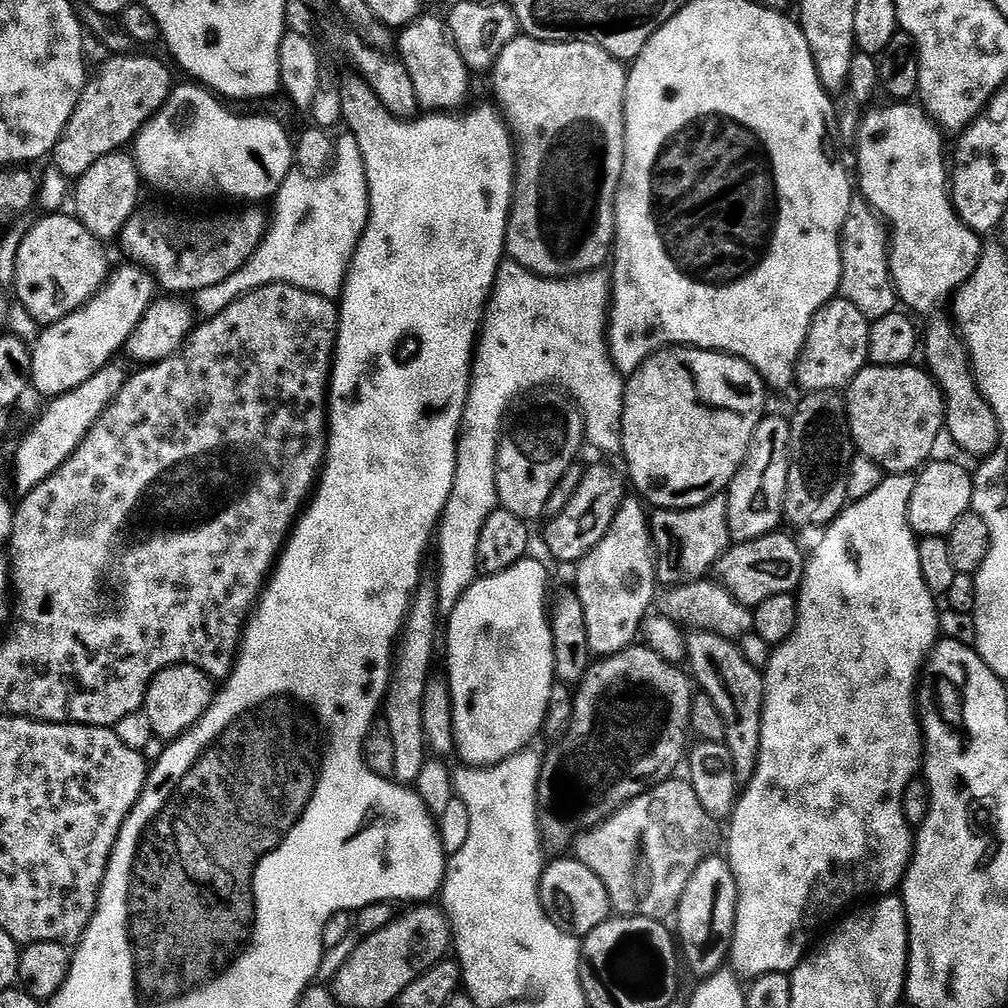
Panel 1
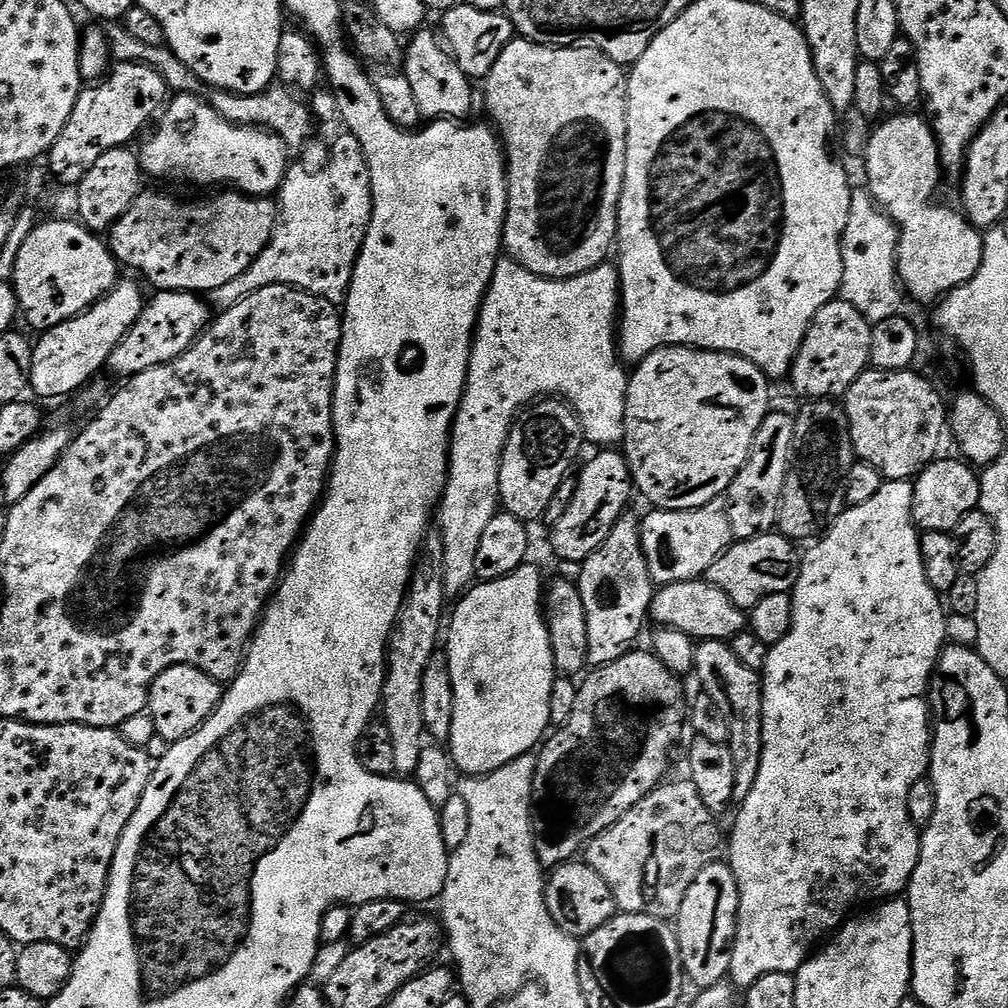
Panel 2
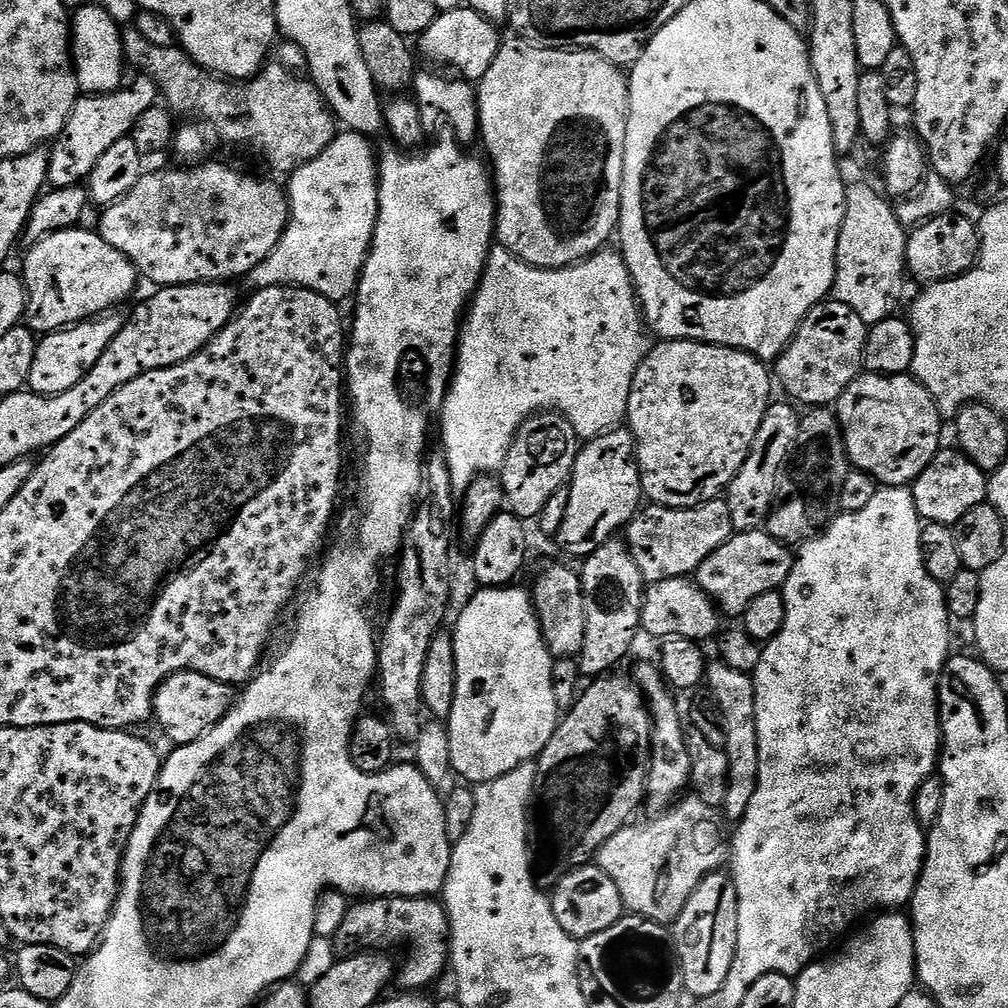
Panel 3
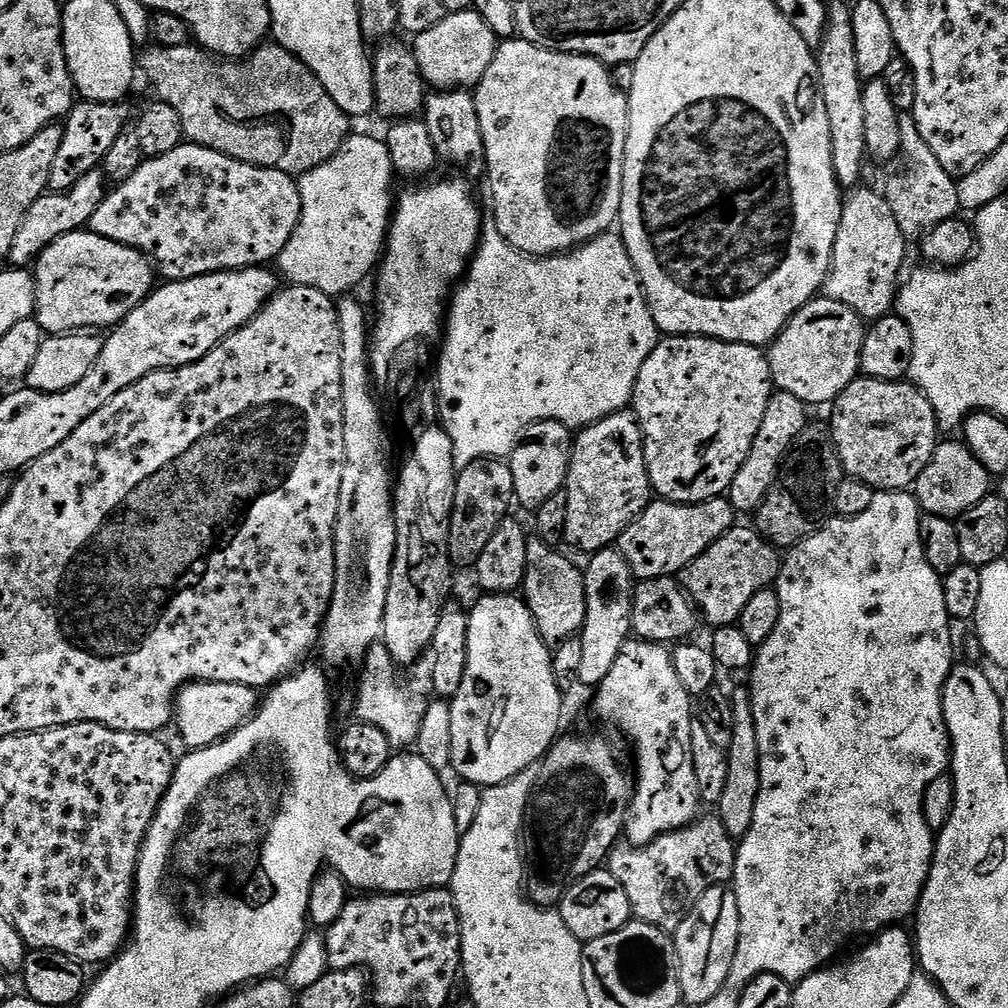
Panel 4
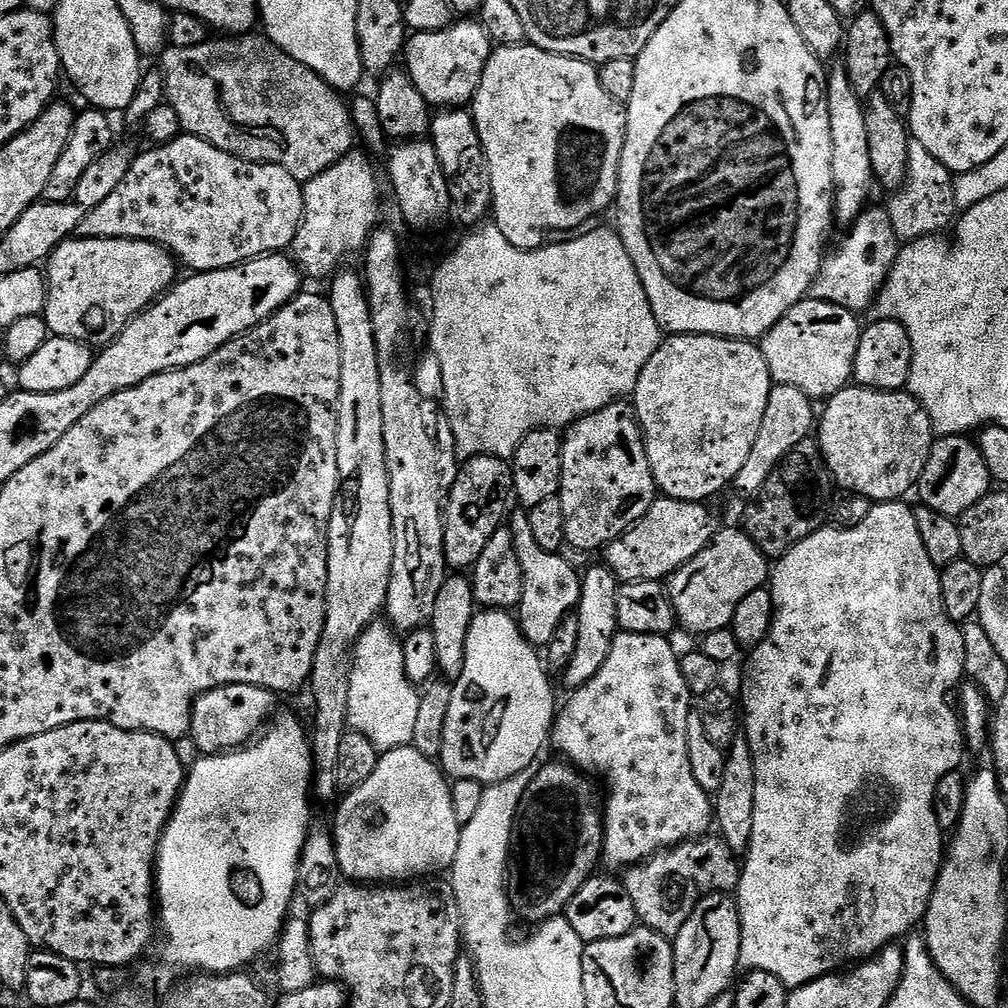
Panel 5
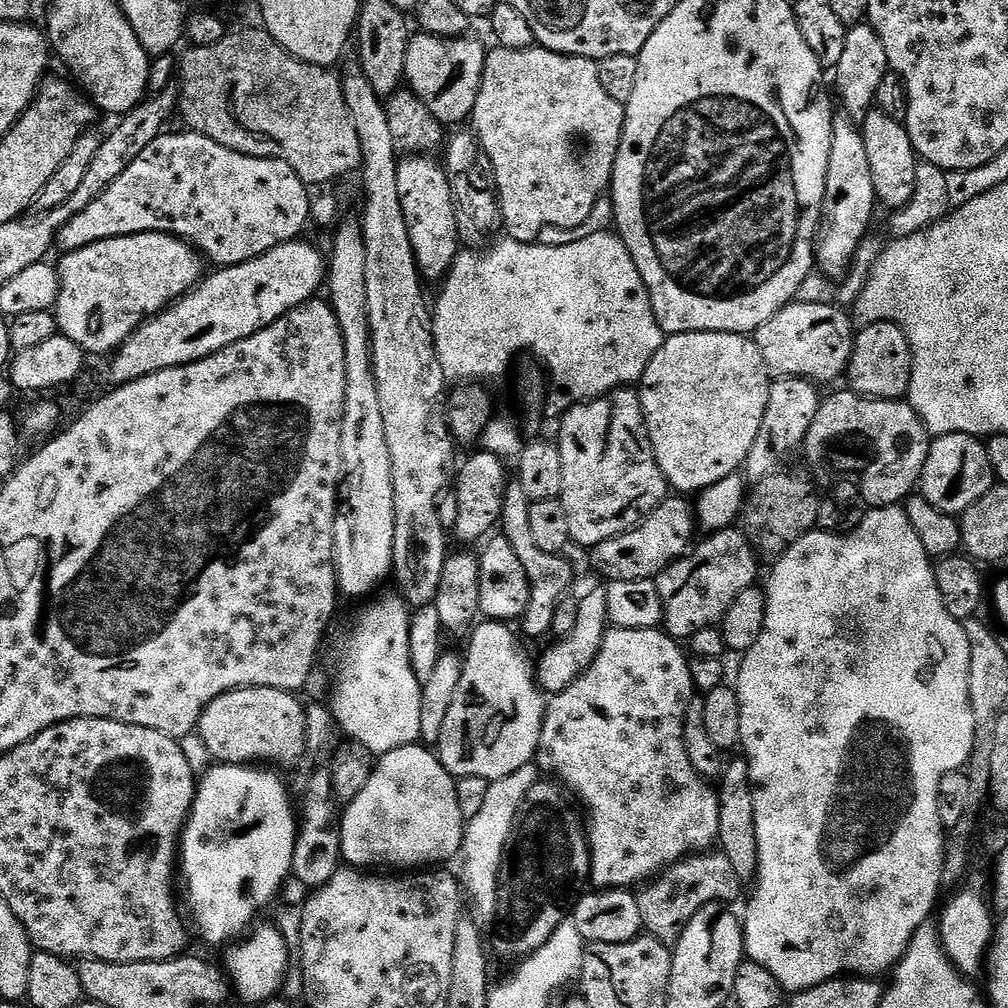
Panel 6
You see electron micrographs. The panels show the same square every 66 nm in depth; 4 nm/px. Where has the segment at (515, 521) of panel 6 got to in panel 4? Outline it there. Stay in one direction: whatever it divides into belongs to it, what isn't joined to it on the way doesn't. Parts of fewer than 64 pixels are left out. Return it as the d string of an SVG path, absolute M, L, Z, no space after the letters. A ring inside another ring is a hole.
M539 538L528 541L522 599L530 610L537 634L549 646L560 644L572 636L579 636L584 628L586 622L584 574L570 566L549 541Z

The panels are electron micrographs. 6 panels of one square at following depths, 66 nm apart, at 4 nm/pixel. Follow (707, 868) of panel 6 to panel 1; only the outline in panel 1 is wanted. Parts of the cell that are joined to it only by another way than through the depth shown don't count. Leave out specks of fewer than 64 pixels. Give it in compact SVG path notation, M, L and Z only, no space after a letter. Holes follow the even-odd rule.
M673 778L605 815L600 824L593 824L591 828L581 831L574 840L574 856L590 866L590 870L602 880L602 886L606 886L606 894L610 896L613 913L663 921L671 917L680 905L694 870L698 870L701 862L717 851L716 828L717 821L706 814L702 802L698 802L698 794L694 794L687 779Z

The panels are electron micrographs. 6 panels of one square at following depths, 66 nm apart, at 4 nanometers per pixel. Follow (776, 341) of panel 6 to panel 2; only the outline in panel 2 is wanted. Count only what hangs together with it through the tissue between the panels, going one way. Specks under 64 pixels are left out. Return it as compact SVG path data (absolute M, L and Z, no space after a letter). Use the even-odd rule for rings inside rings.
M839 298L831 300L810 322L806 338L792 360L790 381L798 395L808 400L843 397L869 367L872 324L852 305Z

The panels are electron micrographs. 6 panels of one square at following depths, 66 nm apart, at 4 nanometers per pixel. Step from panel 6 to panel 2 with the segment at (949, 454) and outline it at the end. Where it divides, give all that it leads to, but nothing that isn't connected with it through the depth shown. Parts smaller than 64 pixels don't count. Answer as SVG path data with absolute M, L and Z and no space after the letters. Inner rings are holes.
M937 458L920 471L912 486L912 523L921 533L955 533L966 514L977 511L980 503L980 477L977 469L963 459Z

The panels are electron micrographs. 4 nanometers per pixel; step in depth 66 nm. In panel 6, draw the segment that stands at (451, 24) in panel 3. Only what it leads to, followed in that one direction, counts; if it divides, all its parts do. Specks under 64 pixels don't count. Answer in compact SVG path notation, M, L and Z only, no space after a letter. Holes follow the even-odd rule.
M416 34L408 41L406 50L406 70L404 71L404 80L407 87L416 95L426 106L427 110L443 126L460 126L460 124L469 119L478 102L478 90L482 86L482 74L484 73L484 57L486 48L483 48L476 40L469 38L457 38L448 40L444 36L430 36L427 34Z

